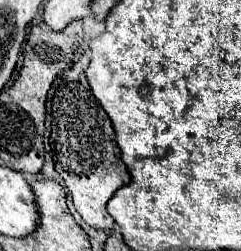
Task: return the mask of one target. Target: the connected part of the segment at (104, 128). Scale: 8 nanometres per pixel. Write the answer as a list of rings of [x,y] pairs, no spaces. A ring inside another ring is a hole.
[[[83,54],[71,68],[63,70],[53,84],[51,98],[51,148],[55,170],[63,178],[67,190],[71,192],[73,206],[81,218],[93,228],[113,228],[113,218],[107,214],[105,204],[109,198],[131,182],[127,166],[121,160],[121,148],[115,142],[115,130],[109,116],[93,96],[85,68],[89,58]]]

